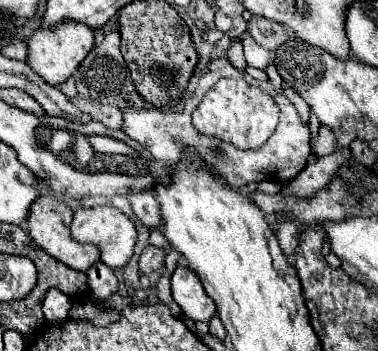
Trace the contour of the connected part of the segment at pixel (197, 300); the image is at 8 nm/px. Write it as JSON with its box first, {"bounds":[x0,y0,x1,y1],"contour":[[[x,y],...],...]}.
{"bounds":[170,266,216,322],"contour":[[[178,266],[170,278],[172,298],[182,308],[182,314],[194,322],[208,322],[216,312],[214,302],[204,292],[200,280],[186,266]]]}

